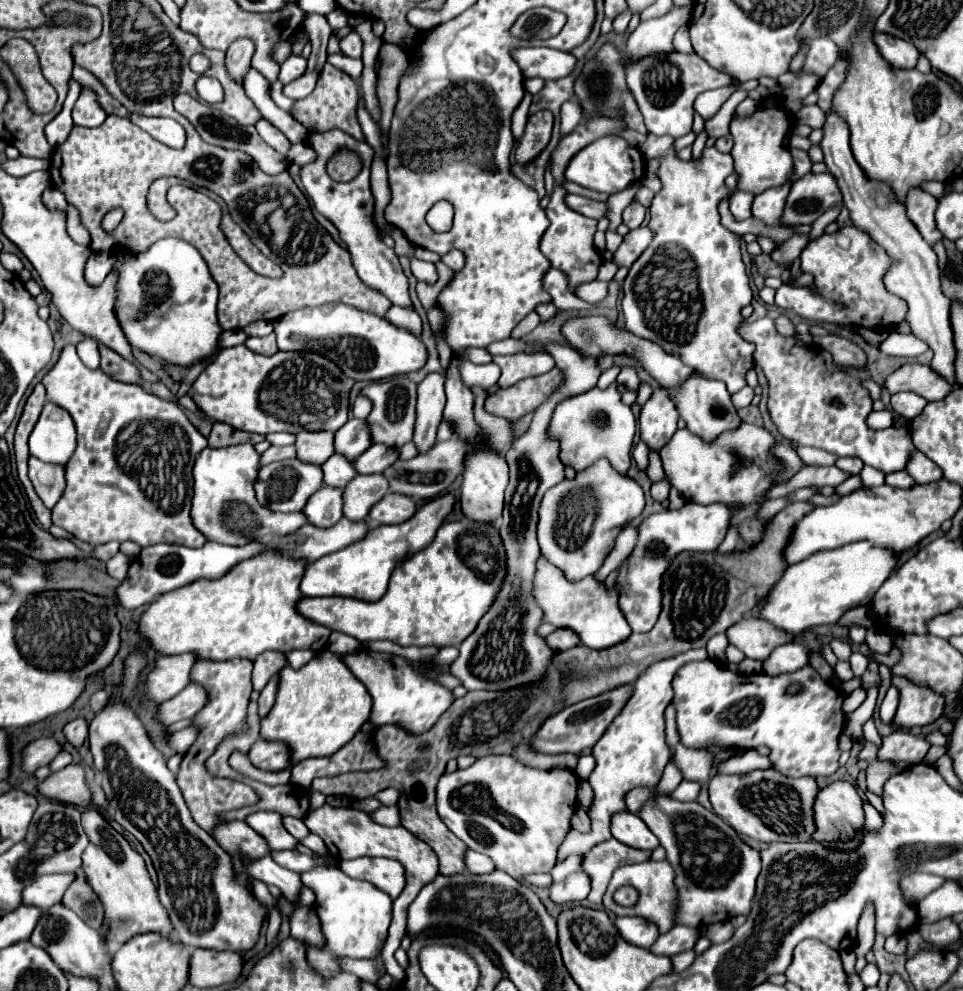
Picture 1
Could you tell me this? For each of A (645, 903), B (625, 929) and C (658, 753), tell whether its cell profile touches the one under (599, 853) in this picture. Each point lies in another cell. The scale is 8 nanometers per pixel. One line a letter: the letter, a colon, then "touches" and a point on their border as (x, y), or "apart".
A: touches (616, 870)
B: apart
C: touches (597, 843)

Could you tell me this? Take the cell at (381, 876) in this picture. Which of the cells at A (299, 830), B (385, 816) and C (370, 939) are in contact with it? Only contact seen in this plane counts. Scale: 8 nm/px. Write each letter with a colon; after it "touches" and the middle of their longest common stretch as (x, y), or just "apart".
A: apart
B: apart
C: touches (363, 879)

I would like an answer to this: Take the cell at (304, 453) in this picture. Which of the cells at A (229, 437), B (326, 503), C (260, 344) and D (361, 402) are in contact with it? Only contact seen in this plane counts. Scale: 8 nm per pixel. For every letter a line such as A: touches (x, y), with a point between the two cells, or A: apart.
A: apart
B: apart
C: apart
D: apart

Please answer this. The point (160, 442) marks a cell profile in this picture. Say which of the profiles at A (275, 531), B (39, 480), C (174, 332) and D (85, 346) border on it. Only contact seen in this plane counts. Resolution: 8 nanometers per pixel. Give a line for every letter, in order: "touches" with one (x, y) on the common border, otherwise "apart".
A: touches (192, 497)
B: touches (63, 490)
C: apart
D: touches (82, 361)

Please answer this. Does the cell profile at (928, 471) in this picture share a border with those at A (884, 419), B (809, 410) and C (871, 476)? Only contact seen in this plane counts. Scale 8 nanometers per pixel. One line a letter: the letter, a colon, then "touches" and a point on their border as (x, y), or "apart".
A: apart
B: touches (909, 459)
C: apart

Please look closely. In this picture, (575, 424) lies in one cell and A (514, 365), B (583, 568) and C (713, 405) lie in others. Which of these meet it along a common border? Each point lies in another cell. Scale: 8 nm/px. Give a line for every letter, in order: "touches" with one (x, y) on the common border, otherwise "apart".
A: apart
B: touches (609, 463)
C: apart

